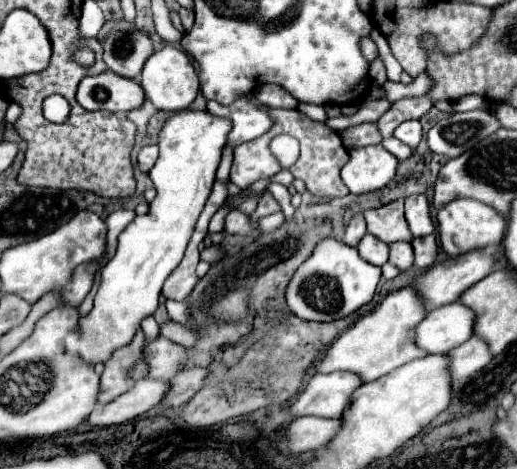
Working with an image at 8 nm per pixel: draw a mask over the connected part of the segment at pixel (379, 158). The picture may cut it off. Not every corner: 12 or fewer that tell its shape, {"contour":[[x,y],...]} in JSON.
{"contour":[[382,145],[350,151],[342,181],[352,195],[378,191],[398,159]]}

